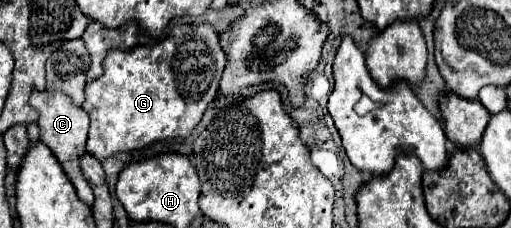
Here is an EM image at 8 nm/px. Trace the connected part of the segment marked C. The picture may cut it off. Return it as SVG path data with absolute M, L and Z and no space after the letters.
M47 89L45 91L33 91L29 103L39 113L37 123L39 123L39 129L41 129L41 141L47 143L47 147L55 153L55 157L61 163L63 171L67 173L69 181L77 189L79 199L85 201L87 205L91 205L93 203L93 193L91 193L91 187L87 185L85 177L81 175L81 167L79 167L79 157L85 151L87 129L89 129L87 111L83 111L81 107L75 107L75 103L71 103L69 95L63 95L61 91L47 91Z

